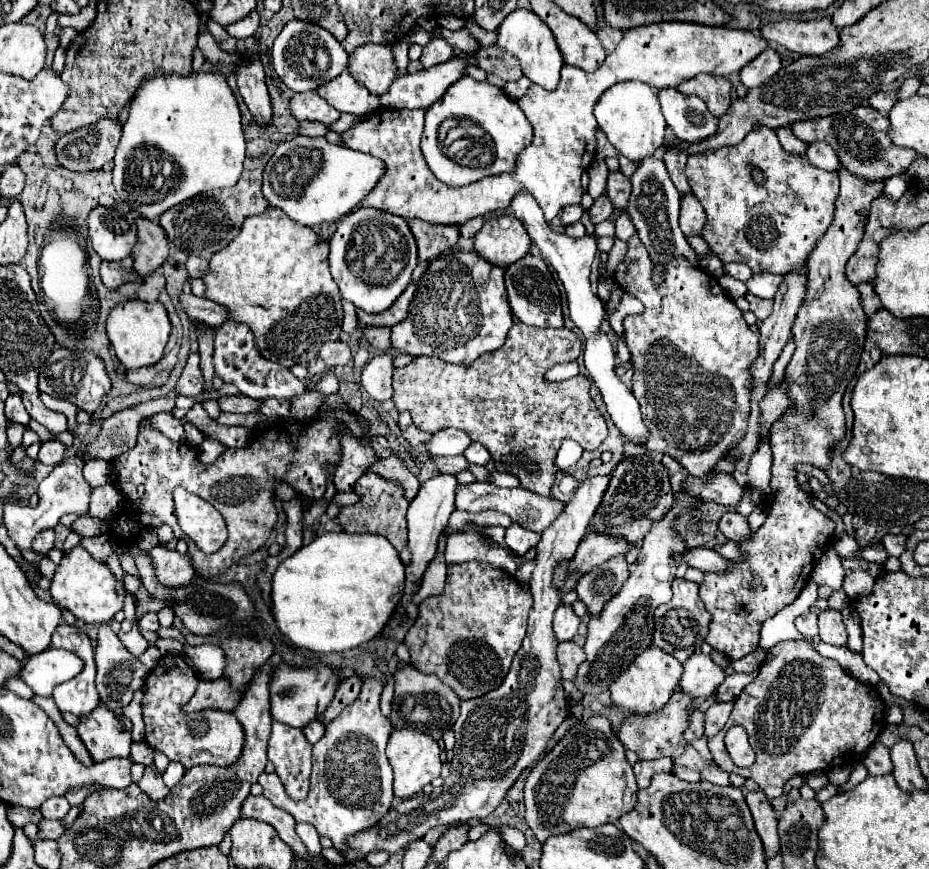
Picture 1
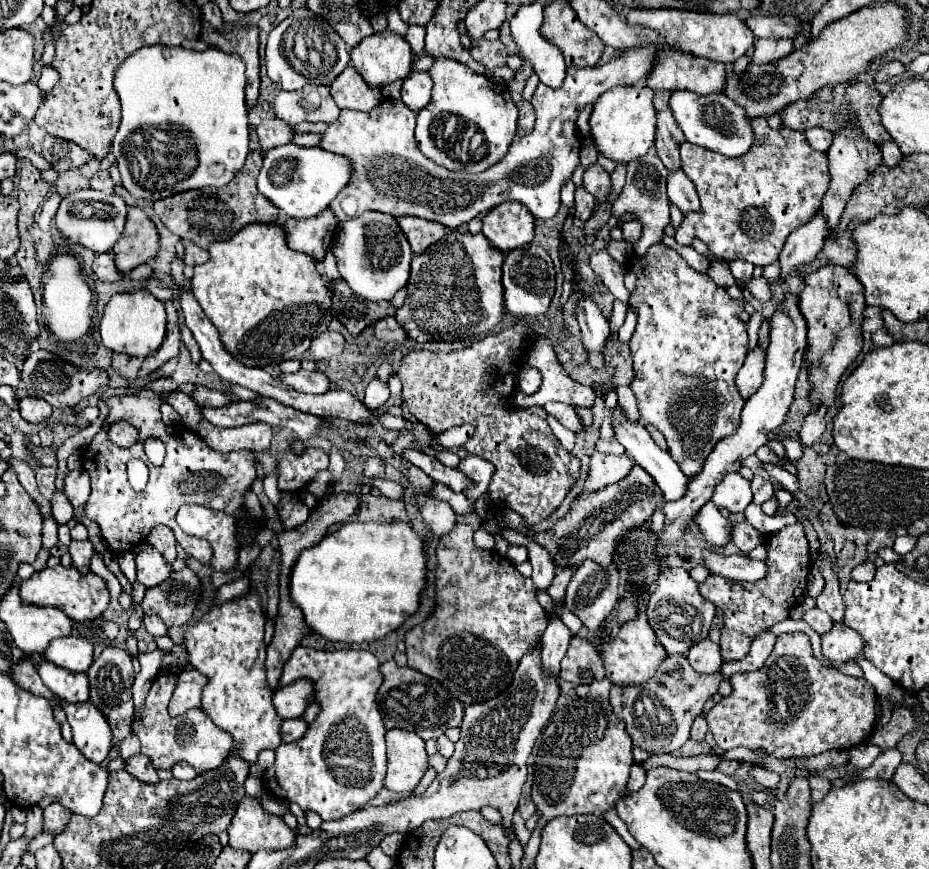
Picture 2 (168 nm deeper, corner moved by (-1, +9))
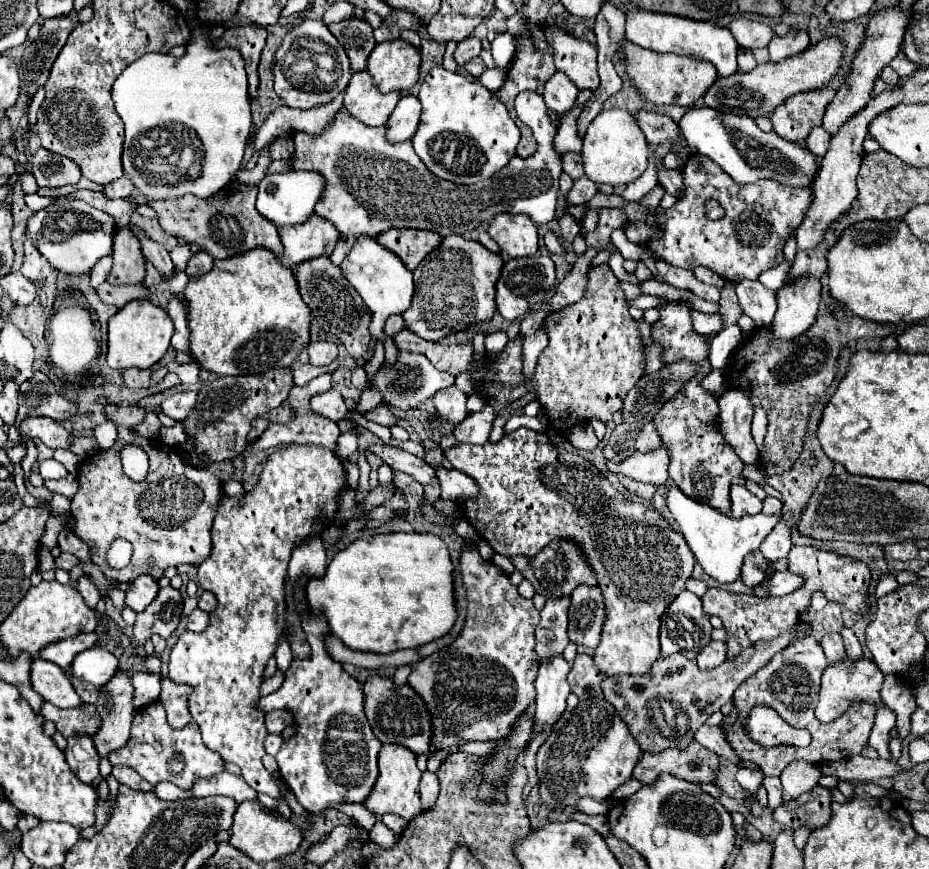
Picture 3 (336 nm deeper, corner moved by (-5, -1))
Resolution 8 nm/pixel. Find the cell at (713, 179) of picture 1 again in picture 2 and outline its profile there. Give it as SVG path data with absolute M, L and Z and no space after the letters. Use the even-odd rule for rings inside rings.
M766 118L750 120L750 126L754 130L754 144L750 152L738 158L728 158L720 152L712 152L708 148L690 142L682 144L680 148L682 170L694 182L702 208L700 212L684 214L682 226L676 228L676 240L686 246L692 244L692 238L700 238L710 248L712 254L716 254L726 262L746 260L754 266L768 266L778 260L778 254L790 232L810 222L820 210L822 198L830 186L830 170L826 154L814 152L810 144L806 144L802 132L790 128L772 130Z

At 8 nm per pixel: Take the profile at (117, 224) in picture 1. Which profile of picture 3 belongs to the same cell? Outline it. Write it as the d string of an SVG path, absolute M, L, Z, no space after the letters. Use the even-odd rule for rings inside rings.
M82 200L54 202L52 206L38 210L26 224L26 238L36 246L36 250L48 260L48 264L64 274L80 276L88 274L94 262L112 252L114 240L114 220Z

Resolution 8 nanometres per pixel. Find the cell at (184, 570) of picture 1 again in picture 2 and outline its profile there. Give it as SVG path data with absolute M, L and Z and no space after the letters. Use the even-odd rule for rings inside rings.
M140 542L138 548L140 548L136 556L138 582L142 582L146 588L162 584L172 574L172 564L168 564L166 558L150 542Z

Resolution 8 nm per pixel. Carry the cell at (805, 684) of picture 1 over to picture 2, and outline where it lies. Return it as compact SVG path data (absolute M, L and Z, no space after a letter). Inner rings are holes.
M802 632L778 636L770 658L760 670L730 678L732 694L708 714L708 728L720 748L764 748L776 758L814 756L828 750L848 750L870 738L876 720L876 690L862 678L822 666Z

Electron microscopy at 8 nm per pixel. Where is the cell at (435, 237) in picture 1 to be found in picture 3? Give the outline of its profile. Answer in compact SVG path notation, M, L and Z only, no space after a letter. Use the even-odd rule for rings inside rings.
M386 230L378 234L376 240L394 252L408 270L414 270L420 260L438 246L440 236L430 230Z

